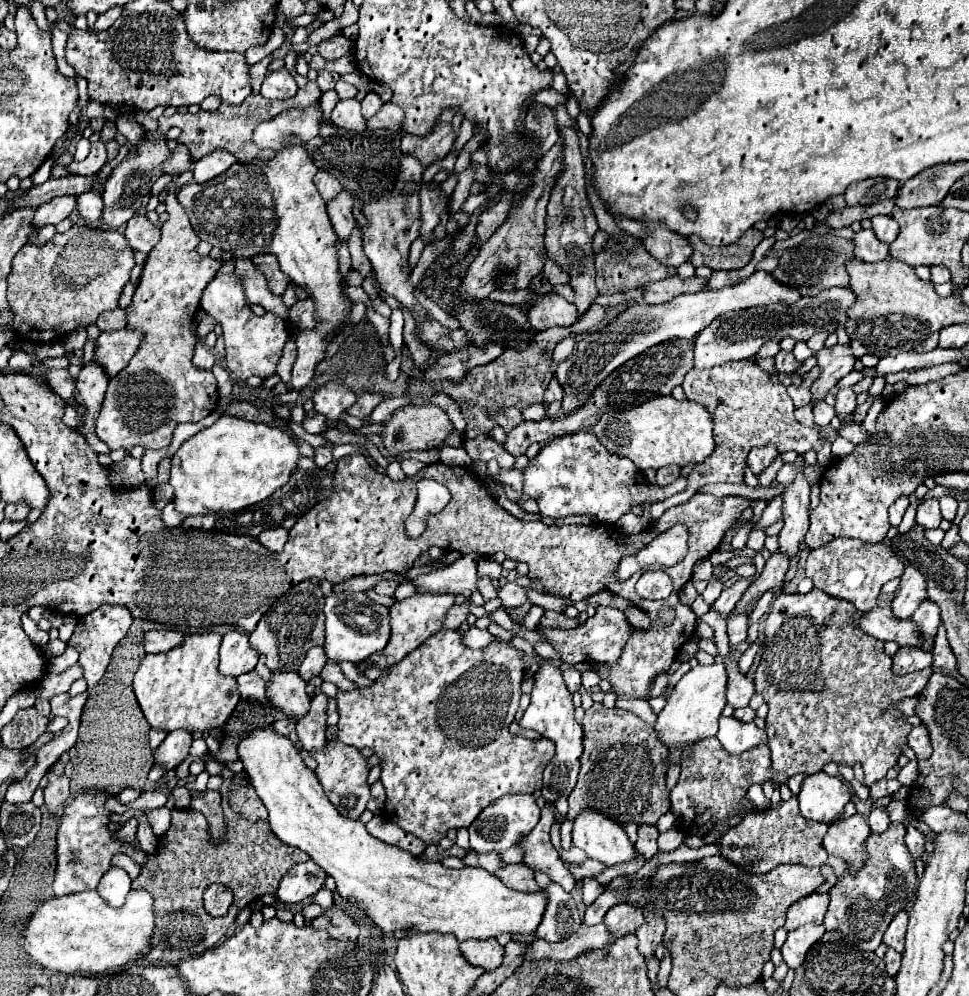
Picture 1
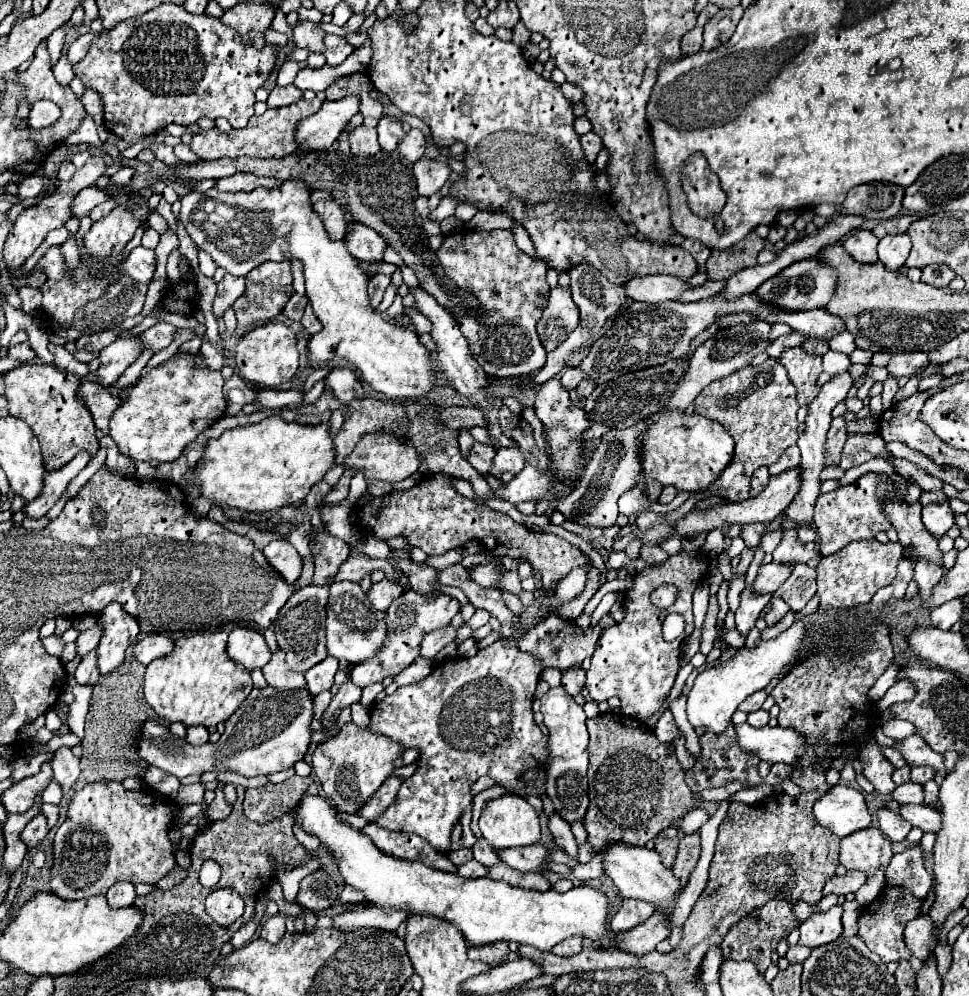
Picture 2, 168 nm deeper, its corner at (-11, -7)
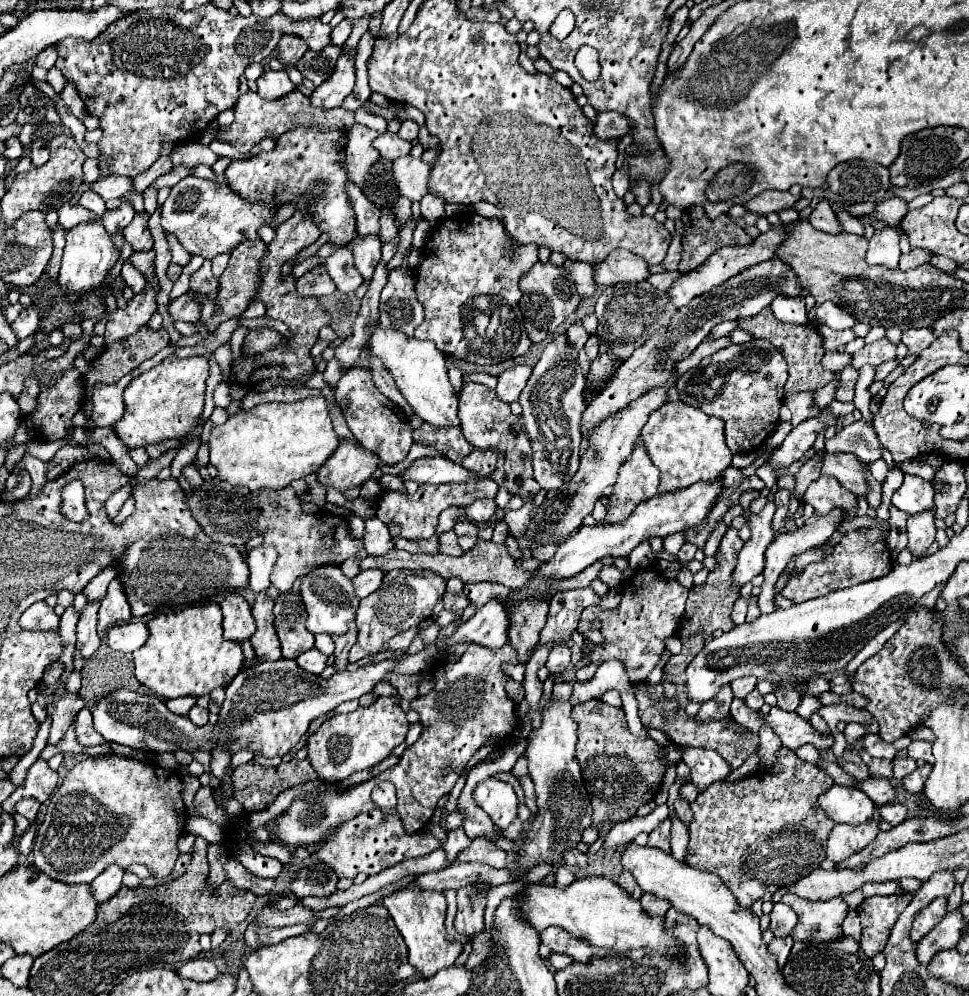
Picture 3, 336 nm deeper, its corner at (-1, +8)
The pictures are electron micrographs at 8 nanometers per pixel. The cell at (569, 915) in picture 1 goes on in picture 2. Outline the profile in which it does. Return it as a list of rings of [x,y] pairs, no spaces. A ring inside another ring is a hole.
[[[569,938],[569,940],[563,940],[561,944],[557,944],[551,952],[557,956],[575,956],[577,952],[581,952],[581,948],[583,948],[583,940]]]

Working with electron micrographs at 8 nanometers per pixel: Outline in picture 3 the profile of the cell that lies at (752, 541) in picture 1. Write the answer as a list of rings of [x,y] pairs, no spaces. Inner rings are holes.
[[[741,677],[741,679],[735,679],[735,681],[731,683],[733,695],[739,697],[739,699],[743,699],[747,693],[751,693],[751,691],[755,689],[755,683],[757,683],[755,677]]]

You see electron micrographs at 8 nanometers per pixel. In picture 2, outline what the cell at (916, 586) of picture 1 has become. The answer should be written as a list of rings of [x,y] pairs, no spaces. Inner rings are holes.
[[[919,558],[915,562],[915,582],[919,584],[921,596],[929,596],[929,592],[933,590],[933,584],[937,584],[941,576],[943,576],[943,568],[939,564],[929,562],[925,558]]]

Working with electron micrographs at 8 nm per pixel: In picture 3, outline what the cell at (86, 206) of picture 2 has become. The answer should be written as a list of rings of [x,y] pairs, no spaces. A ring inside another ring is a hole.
[[[121,175],[99,177],[97,181],[91,183],[91,191],[101,195],[105,201],[121,197],[121,195],[125,195],[131,189],[133,189],[133,179],[131,177],[121,177]]]

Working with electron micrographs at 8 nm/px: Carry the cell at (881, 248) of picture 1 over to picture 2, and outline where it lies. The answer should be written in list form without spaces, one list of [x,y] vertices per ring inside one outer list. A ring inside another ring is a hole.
[[[857,230],[851,232],[851,236],[845,236],[843,248],[857,260],[857,262],[877,262],[877,242],[879,238],[869,230]]]

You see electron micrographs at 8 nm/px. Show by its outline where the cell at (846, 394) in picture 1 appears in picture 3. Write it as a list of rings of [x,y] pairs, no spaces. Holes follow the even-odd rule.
[[[815,451],[815,453],[813,453],[813,457],[811,457],[811,459],[807,459],[807,461],[805,461],[805,465],[803,465],[803,467],[799,469],[799,473],[797,473],[795,495],[797,495],[797,499],[799,499],[799,501],[803,499],[803,493],[805,493],[805,489],[809,487],[809,483],[811,483],[811,481],[815,481],[819,475],[821,475],[821,473],[819,473],[819,451]]]

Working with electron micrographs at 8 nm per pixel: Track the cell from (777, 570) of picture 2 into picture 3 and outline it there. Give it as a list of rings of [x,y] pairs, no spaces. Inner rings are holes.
[[[835,509],[833,513],[829,513],[829,515],[825,515],[825,517],[813,515],[813,517],[809,517],[809,519],[805,521],[805,525],[803,525],[801,529],[797,529],[797,531],[793,531],[793,533],[781,533],[781,535],[777,535],[777,537],[773,539],[773,543],[771,543],[771,545],[767,547],[767,551],[765,551],[765,569],[763,569],[765,583],[763,583],[761,595],[759,595],[759,609],[761,609],[761,613],[773,611],[773,609],[769,609],[769,607],[773,607],[775,583],[777,583],[779,575],[783,573],[783,569],[787,567],[789,559],[791,559],[793,555],[799,555],[799,553],[803,553],[803,551],[807,551],[807,549],[813,549],[813,547],[825,543],[825,541],[833,535],[837,523],[841,523],[841,521],[843,521],[843,513],[839,513],[839,511]]]

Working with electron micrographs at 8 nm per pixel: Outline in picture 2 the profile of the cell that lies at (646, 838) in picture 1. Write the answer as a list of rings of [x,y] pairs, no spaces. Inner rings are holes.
[[[665,828],[661,834],[657,834],[655,838],[655,850],[659,852],[663,864],[667,868],[673,866],[675,862],[675,856],[677,856],[677,844],[679,844],[679,838],[677,838],[677,830],[675,828]]]

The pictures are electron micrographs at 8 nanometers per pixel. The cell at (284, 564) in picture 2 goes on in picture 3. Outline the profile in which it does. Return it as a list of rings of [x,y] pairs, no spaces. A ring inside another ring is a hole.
[[[259,545],[247,553],[247,565],[249,565],[249,587],[255,593],[261,593],[269,587],[269,577],[273,573],[277,561],[275,545]]]

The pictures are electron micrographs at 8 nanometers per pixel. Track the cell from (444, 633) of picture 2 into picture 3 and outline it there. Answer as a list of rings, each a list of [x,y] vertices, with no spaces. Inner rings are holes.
[[[413,625],[409,631],[403,631],[399,635],[395,635],[391,641],[387,641],[385,645],[385,651],[401,651],[401,649],[407,649],[411,645],[411,641],[419,635],[419,625]]]

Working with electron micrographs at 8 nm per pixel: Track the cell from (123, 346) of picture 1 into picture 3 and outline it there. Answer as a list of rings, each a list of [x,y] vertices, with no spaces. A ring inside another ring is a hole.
[[[181,295],[179,299],[171,301],[167,307],[167,313],[173,317],[173,321],[187,321],[197,323],[199,321],[199,309],[201,305],[191,299],[191,295]]]

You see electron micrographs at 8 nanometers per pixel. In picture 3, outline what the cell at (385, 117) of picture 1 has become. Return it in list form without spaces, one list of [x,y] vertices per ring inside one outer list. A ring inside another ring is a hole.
[[[401,121],[401,129],[399,129],[399,137],[407,139],[407,141],[415,141],[417,139],[417,133],[419,133],[419,125],[415,121]]]

